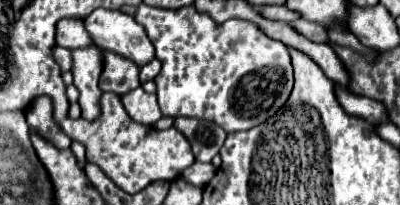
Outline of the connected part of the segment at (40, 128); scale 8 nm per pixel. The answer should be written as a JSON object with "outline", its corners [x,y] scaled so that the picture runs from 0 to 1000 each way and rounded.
{"outline":[[[100,473],[100,483],[85,493],[85,512],[70,522],[65,590],[70,590],[70,620],[85,649],[105,659],[135,717],[145,717],[145,727],[175,727],[180,688],[135,600],[135,580],[130,580],[130,502],[125,502],[120,473]]]}

